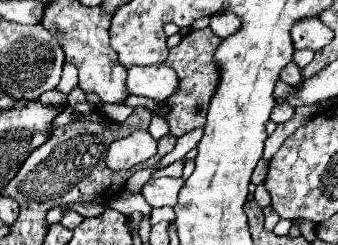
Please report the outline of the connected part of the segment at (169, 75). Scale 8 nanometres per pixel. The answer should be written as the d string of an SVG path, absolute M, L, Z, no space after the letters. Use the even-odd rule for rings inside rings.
M165 63L129 69L127 89L133 95L143 95L155 101L165 101L169 95L173 95L173 91L177 91L177 87L179 87L177 73Z

